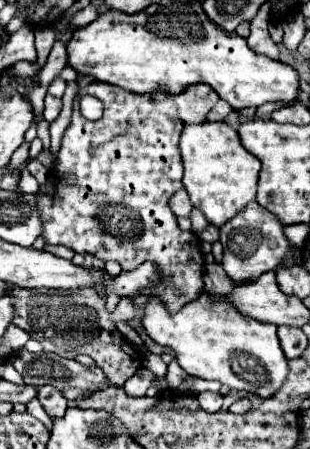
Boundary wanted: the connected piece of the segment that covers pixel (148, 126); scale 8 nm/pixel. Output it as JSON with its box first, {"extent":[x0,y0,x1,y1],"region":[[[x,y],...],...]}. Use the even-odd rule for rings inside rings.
{"extent":[38,82,218,314],"region":[[[92,82],[92,84],[88,84],[86,88],[82,88],[82,90],[78,92],[78,96],[74,98],[74,112],[72,112],[70,126],[66,128],[64,138],[62,138],[62,148],[60,148],[60,152],[58,152],[58,166],[50,170],[48,182],[44,184],[44,192],[46,192],[46,194],[44,194],[44,198],[38,200],[38,202],[40,202],[38,210],[40,210],[42,220],[44,220],[44,232],[42,232],[42,234],[44,234],[46,242],[48,242],[48,244],[64,244],[64,246],[72,248],[74,252],[90,252],[90,254],[96,254],[96,256],[102,258],[102,260],[116,260],[116,262],[120,262],[122,270],[134,270],[136,266],[140,266],[140,264],[146,262],[146,260],[148,260],[148,262],[156,262],[158,268],[160,268],[160,274],[162,274],[164,278],[168,278],[168,282],[160,284],[158,288],[154,288],[154,290],[150,290],[150,292],[156,294],[156,296],[166,304],[166,310],[168,310],[170,314],[174,314],[174,312],[178,312],[184,304],[192,302],[192,300],[200,294],[200,290],[202,290],[204,258],[202,258],[202,250],[200,250],[200,240],[198,240],[198,236],[196,236],[194,232],[182,232],[182,230],[178,228],[176,216],[174,216],[174,212],[172,212],[170,206],[168,206],[168,200],[170,200],[170,196],[172,196],[174,192],[178,192],[178,190],[182,188],[182,160],[180,160],[180,150],[178,150],[178,138],[180,138],[184,126],[206,122],[206,114],[214,108],[216,102],[218,102],[218,94],[216,94],[208,84],[188,86],[188,90],[184,90],[184,94],[164,94],[164,92],[160,92],[160,90],[158,90],[156,94],[132,94],[132,92],[128,92],[128,90],[120,90],[120,88],[108,86],[108,84],[104,84],[104,82]],[[86,94],[92,94],[92,96],[100,98],[102,104],[104,104],[104,116],[102,116],[100,120],[96,120],[96,122],[86,120],[86,118],[80,114],[80,110],[78,110],[78,102],[80,102],[80,98],[86,96]]]}

